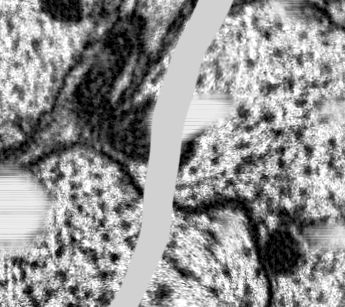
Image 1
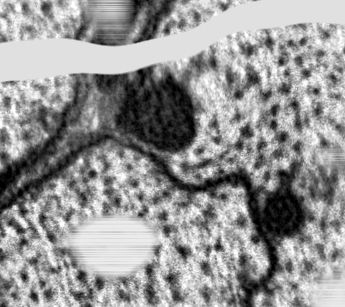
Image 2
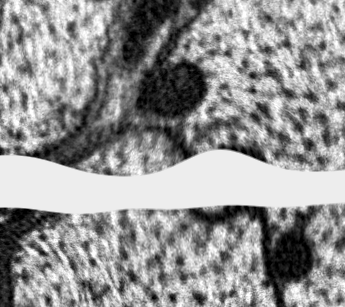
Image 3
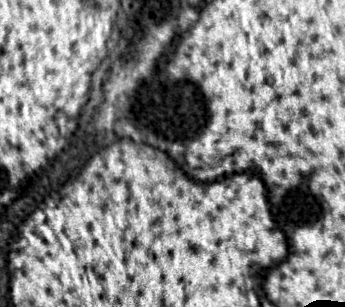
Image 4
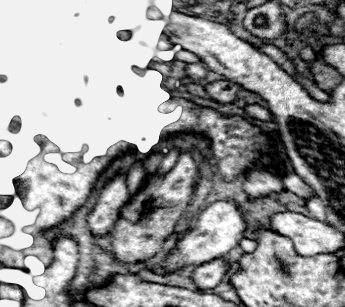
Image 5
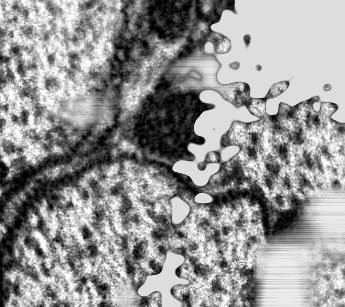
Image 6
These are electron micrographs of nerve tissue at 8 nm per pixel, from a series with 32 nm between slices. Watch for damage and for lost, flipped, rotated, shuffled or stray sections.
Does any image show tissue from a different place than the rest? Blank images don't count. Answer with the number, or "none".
5

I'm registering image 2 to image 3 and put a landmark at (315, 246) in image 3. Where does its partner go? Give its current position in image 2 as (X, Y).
(304, 200)

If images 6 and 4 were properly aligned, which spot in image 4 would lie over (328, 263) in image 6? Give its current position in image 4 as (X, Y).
(339, 248)

